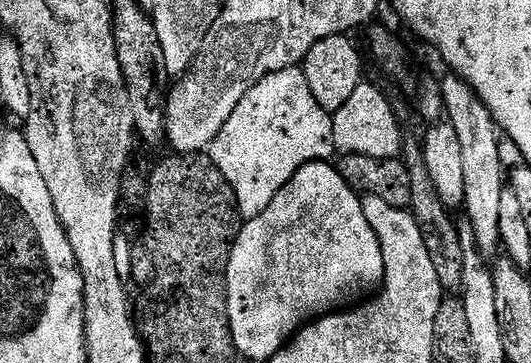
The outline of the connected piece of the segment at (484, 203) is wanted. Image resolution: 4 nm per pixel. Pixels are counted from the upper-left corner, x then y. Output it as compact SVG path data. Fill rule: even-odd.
M453 72L441 79L442 108L445 117L456 128L456 136L460 139L462 149L462 170L464 171L464 200L462 206L466 210L465 221L474 234L474 245L479 254L490 256L499 249L500 236L500 196L508 188L508 170L502 167L502 142L500 131L494 123L492 112L480 100L480 96L462 78Z

